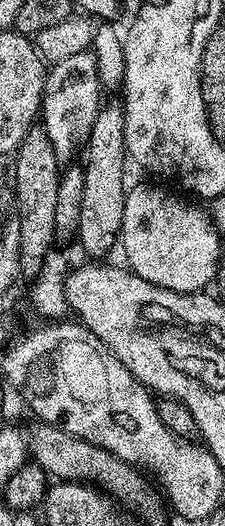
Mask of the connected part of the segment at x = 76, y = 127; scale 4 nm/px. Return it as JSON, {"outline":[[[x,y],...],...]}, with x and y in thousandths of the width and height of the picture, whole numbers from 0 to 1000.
{"outline":[[[404,93],[324,101],[209,129],[173,217],[204,260],[222,260],[222,276],[240,276],[240,291],[276,314],[316,312],[333,295],[342,300],[347,281],[387,274],[400,245],[418,245],[418,222],[436,222],[453,202],[444,179],[436,116]]]}

